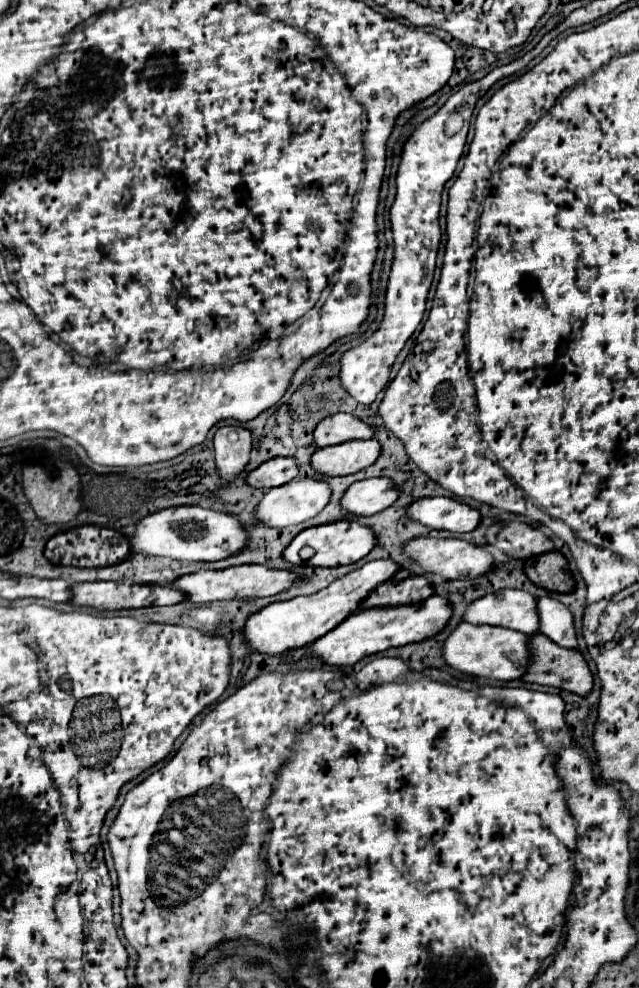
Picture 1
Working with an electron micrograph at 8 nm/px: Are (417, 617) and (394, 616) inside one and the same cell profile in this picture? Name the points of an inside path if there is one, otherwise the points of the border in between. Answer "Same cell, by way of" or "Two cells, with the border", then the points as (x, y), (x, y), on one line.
Same cell, by way of (406, 613)

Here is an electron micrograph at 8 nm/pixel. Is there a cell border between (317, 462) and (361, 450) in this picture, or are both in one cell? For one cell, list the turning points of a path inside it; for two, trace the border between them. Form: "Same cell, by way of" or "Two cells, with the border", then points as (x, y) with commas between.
Same cell, by way of (339, 454)

